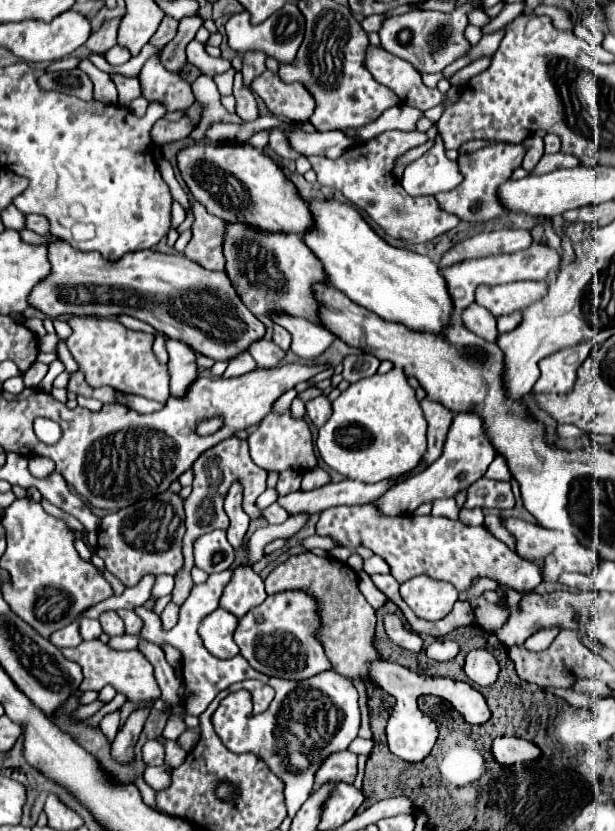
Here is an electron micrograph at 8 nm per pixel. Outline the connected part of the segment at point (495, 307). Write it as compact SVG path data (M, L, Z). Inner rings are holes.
M512 282L494 288L478 288L476 302L492 312L492 316L512 314L514 310L524 310L532 302L540 300L546 292L546 282Z

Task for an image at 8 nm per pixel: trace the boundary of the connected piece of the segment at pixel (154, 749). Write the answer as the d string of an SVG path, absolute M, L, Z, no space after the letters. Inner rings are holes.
M158 740L146 742L142 748L142 756L148 766L162 766L164 764L164 744Z

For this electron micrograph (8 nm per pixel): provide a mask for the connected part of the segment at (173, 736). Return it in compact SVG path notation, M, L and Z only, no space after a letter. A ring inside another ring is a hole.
M170 715L162 735L166 739L176 740L187 730L187 726L180 715Z

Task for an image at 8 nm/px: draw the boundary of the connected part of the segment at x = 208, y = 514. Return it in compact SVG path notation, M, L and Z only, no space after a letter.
M228 438L228 440L222 440L220 444L216 444L214 448L206 450L198 462L194 462L192 466L196 478L194 478L194 484L192 484L192 494L186 498L186 536L184 536L184 568L178 572L176 576L176 586L174 586L174 592L172 592L172 602L180 608L194 582L192 582L192 576L190 576L190 570L194 568L194 556L192 556L192 546L194 542L202 536L202 534L208 534L216 528L220 530L226 530L228 528L228 516L224 512L224 498L226 498L226 492L230 488L230 484L234 480L242 480L244 484L244 508L246 508L246 514L250 518L258 518L260 516L260 510L254 506L254 500L266 490L266 472L262 472L262 468L258 468L252 460L250 460L250 454L248 454L248 448L246 448L246 440L238 440L238 438Z

